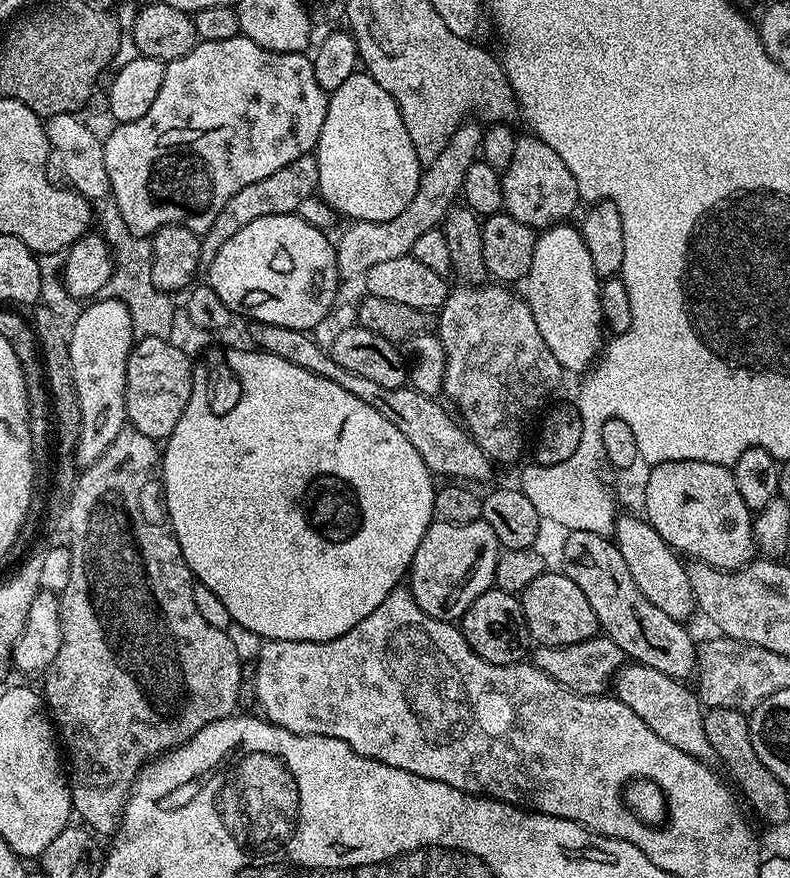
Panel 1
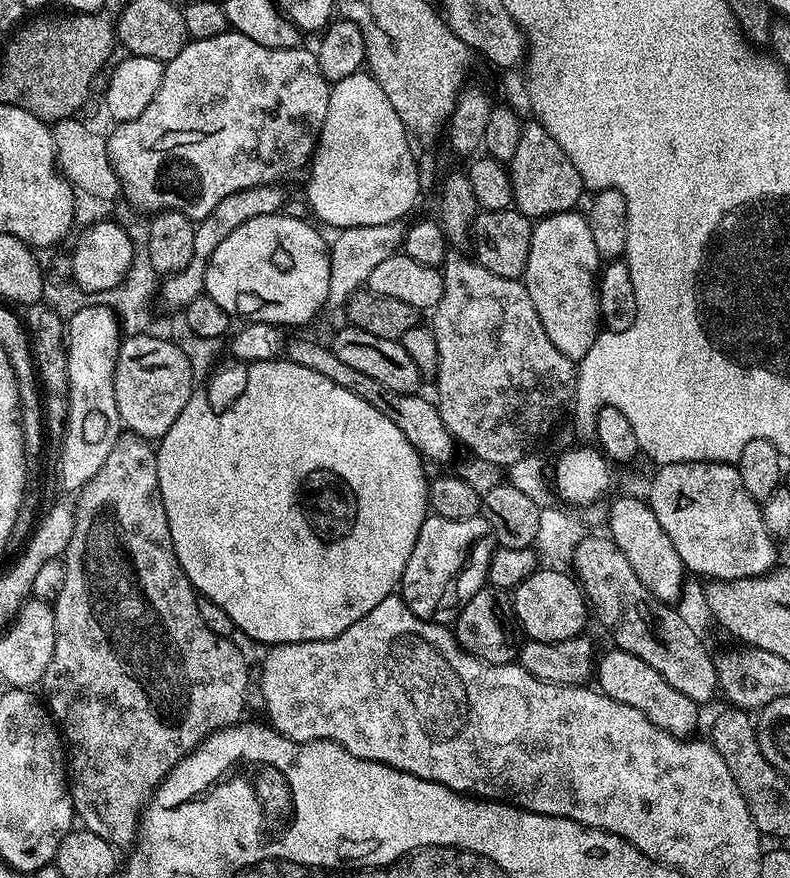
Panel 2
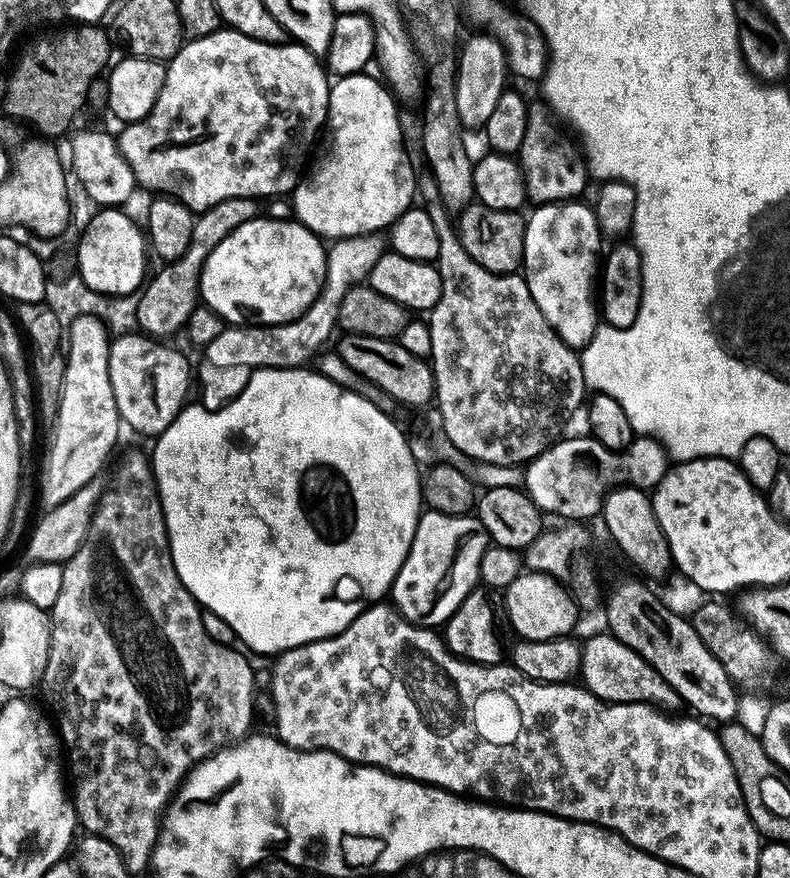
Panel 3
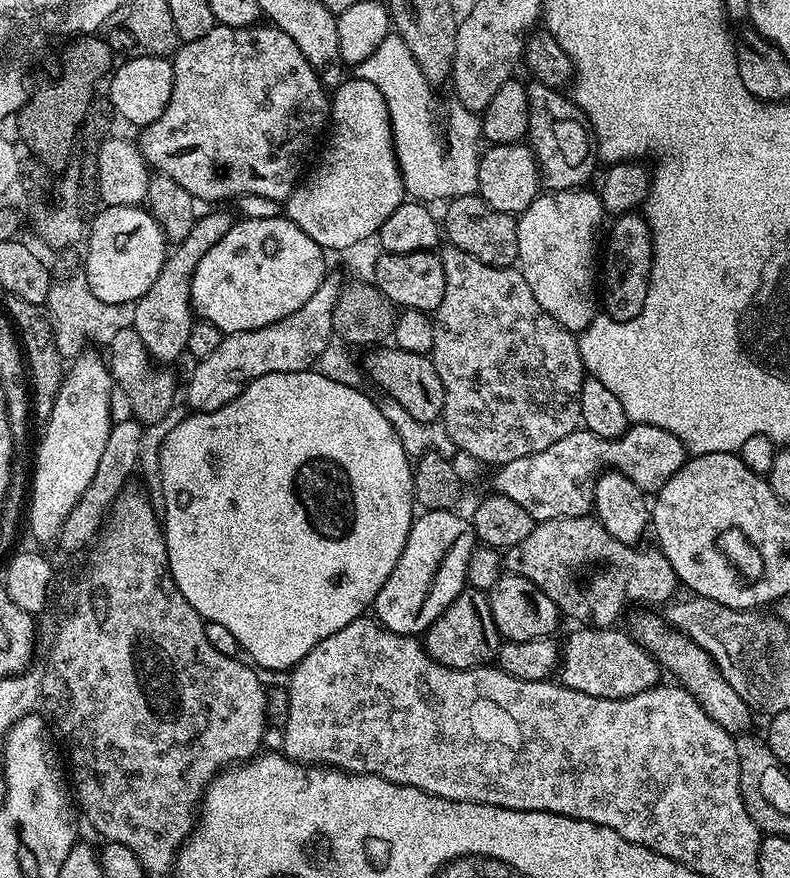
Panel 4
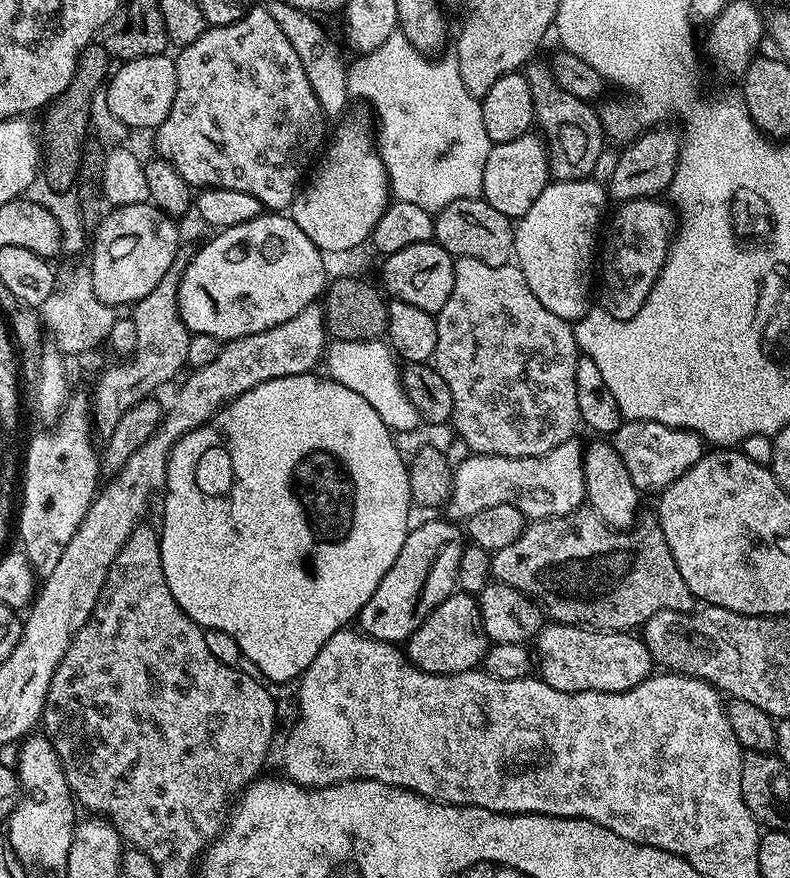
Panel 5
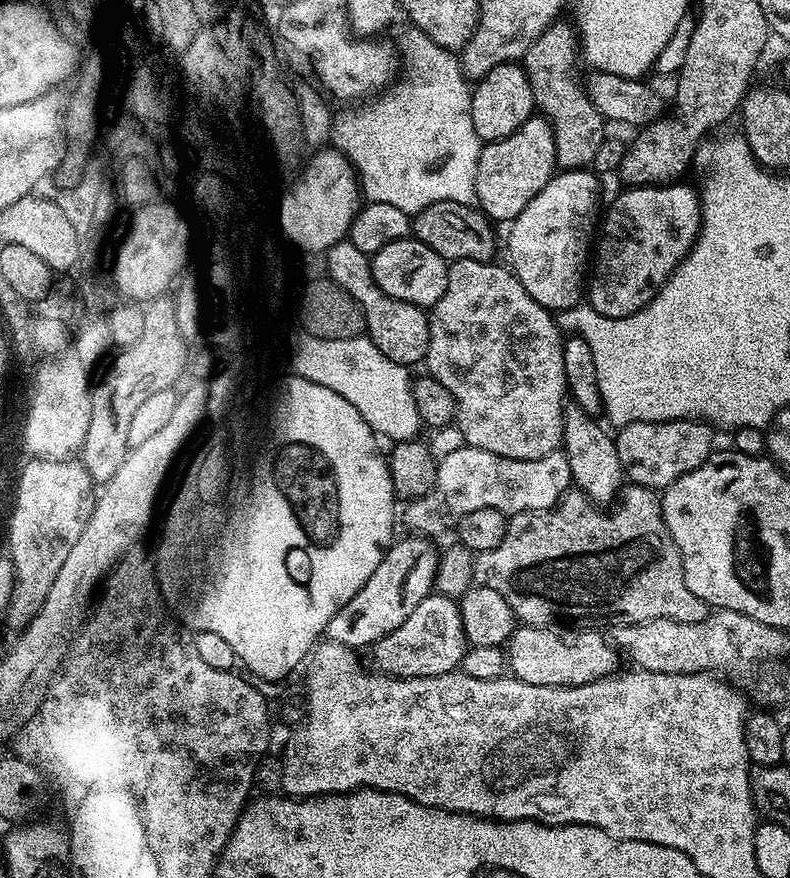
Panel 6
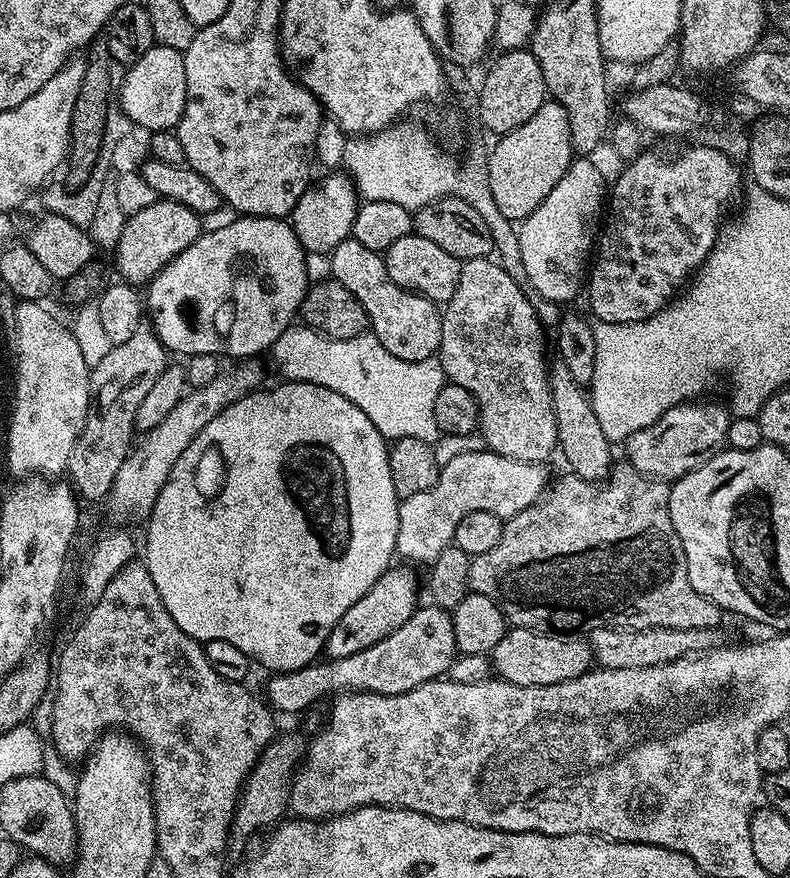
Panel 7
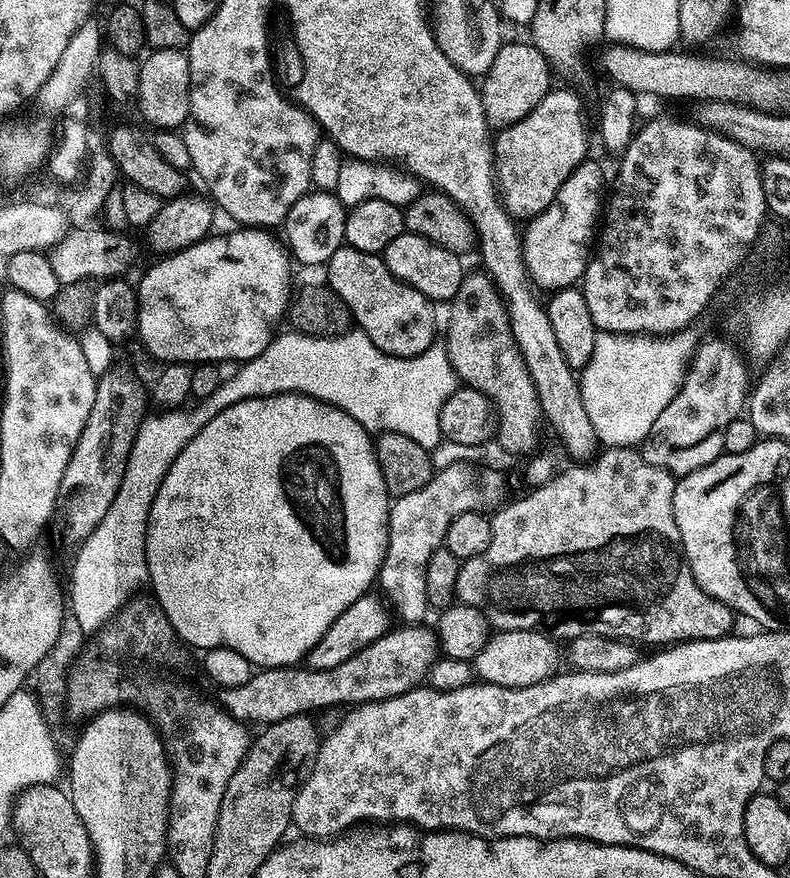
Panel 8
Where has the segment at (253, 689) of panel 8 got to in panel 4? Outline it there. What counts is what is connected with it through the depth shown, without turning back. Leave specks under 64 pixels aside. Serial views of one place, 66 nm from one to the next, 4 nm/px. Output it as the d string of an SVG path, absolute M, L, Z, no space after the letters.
M465 586L458 598L454 598L454 602L450 602L444 613L423 633L422 643L425 650L447 668L483 668L491 665L500 652L502 637L498 626L494 626L488 593L480 588Z

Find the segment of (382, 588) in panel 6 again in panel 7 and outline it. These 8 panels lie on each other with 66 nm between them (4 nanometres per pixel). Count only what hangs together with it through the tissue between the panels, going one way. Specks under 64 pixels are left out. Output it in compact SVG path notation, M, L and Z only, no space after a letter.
M400 566L404 568L396 567L389 567L387 572L382 573L378 578L378 582L374 582L374 586L370 586L370 590L366 594L362 594L362 598L358 598L358 602L354 602L354 606L350 606L350 610L346 610L346 614L342 614L340 621L330 630L328 641L324 643L324 652L331 659L350 658L350 654L358 654L362 650L382 642L382 638L394 634L394 630L398 630L398 626L402 626L402 622L406 622L416 613L418 607L418 601L416 601L416 576L412 573L415 571L408 566Z

